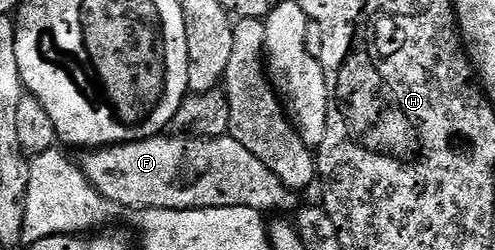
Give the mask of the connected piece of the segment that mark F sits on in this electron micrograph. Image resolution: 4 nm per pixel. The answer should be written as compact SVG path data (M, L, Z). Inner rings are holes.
M162 133L149 139L116 143L114 147L99 147L82 155L85 156L79 159L79 168L92 187L109 203L118 208L133 207L134 212L246 207L262 213L293 213L299 207L298 192L283 185L251 149L243 149L230 134L218 139L194 139Z

